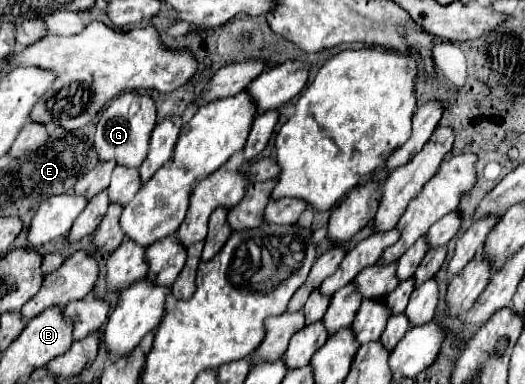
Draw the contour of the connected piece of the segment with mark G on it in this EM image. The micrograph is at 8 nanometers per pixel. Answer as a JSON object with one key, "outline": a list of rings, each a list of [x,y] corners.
{"outline":[[[124,92],[124,96],[116,96],[112,104],[102,112],[98,124],[96,124],[96,152],[98,158],[110,160],[114,158],[122,166],[138,168],[146,154],[150,144],[150,134],[156,124],[156,106],[148,94],[136,94],[136,92]]]}

